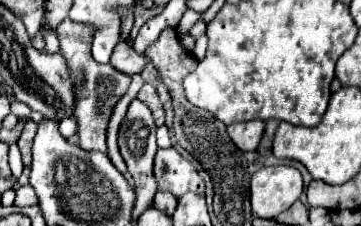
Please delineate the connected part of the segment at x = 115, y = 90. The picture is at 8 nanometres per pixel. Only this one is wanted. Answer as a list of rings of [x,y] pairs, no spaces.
[[[64,19],[56,27],[56,35],[60,39],[60,55],[66,59],[70,83],[74,89],[74,121],[78,123],[78,137],[80,137],[78,145],[86,151],[108,153],[108,149],[106,149],[108,121],[112,117],[114,105],[128,91],[132,77],[114,69],[112,65],[102,65],[102,63],[94,61],[92,51],[90,51],[94,29],[90,29],[90,25],[76,23],[72,19]]]

